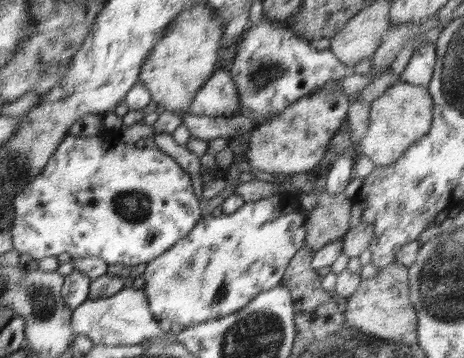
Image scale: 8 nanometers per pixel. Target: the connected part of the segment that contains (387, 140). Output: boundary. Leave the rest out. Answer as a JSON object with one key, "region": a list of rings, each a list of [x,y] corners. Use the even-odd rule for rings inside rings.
{"region":[[[397,82],[370,105],[368,132],[358,143],[359,148],[356,153],[368,156],[374,167],[394,164],[432,126],[434,103],[426,87]]]}

